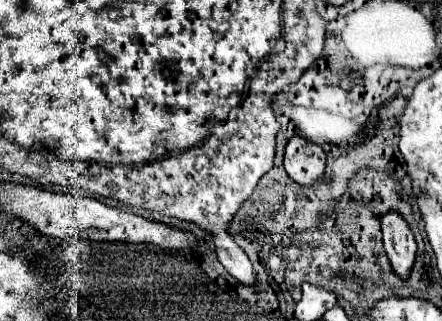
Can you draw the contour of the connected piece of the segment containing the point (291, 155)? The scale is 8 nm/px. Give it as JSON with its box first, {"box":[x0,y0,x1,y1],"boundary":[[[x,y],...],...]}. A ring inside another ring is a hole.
{"box":[284,136,326,186],"boundary":[[[292,136],[286,142],[284,150],[284,168],[292,180],[296,180],[302,186],[314,184],[322,174],[326,166],[326,154],[322,146],[308,142],[302,136]]]}

